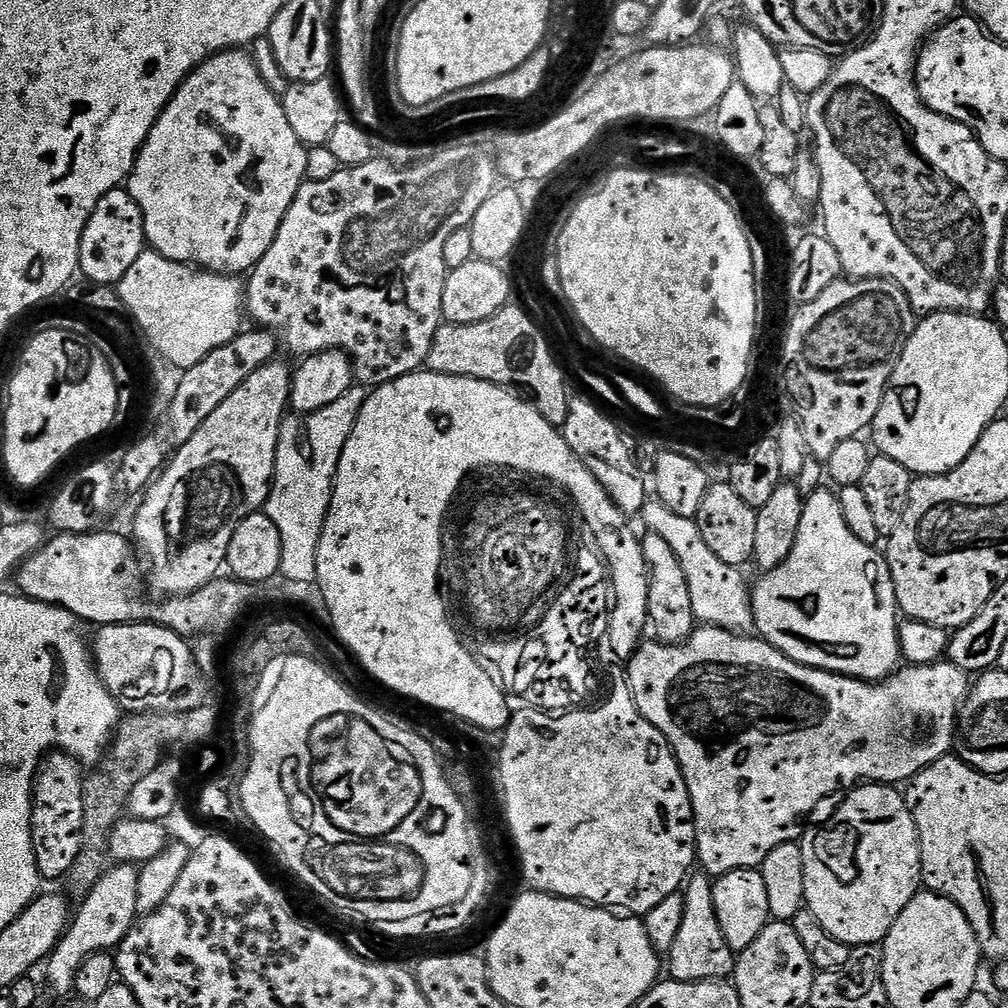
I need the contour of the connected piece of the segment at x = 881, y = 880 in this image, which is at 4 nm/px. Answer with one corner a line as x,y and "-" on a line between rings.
864,782
859,786
851,789
843,797
844,800
836,808
836,813
825,822
821,828
812,828
803,833
802,839
799,841
802,850
802,862
804,863
804,873
806,874
806,894
804,895
804,903
807,911
814,914
814,918
818,918
818,922
822,922
822,930
826,930
826,934
830,934
834,938
838,938
838,942
846,942
850,946
859,946
862,944
883,945
886,934
890,934
890,926
894,926
894,922
898,922
898,914
902,914
902,910
906,910
906,906
910,902
910,898
914,898
916,893
921,891
922,877
920,874
920,843
918,842
918,830
914,826
914,818
912,811
908,809
908,801
903,795
900,796
895,787
881,784
879,782

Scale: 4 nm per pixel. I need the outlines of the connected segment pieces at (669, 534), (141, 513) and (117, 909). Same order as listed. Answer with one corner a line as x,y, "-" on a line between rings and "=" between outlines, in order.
649,498
644,501
642,513
645,529
658,534
678,558
682,566
682,574
686,574
686,587
690,589
690,606
694,606
694,614
701,625
709,628
724,628
737,634
753,627
752,597
750,584
744,581
744,572
730,566
706,546
702,539
702,530
698,530
695,520
682,518
682,514
674,514
670,506
660,500
=
273,358
254,370
254,374
250,374
250,378
246,378
246,382
227,396
222,406
218,406
218,410
214,410
198,430
194,430
190,442
176,449
163,471
149,483
142,496
144,501
136,512
131,535
146,561
147,587
151,591
153,588
157,597
189,596
217,579
228,559
230,538
234,538
238,522
261,511
268,501
276,469
280,427
284,424
292,398
292,374
293,369
287,368
280,358
=
116,864
109,867
104,877
83,897
80,909
75,909
70,927
64,937
48,955
48,984
58,995
67,997
76,987
76,975
82,970
82,962
99,952
112,952
130,934
132,925
138,919
138,878
140,868
135,864

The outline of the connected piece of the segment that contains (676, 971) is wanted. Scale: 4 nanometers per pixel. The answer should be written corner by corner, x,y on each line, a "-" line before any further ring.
693,875
683,885
682,926
674,938
674,946
670,946
666,953
666,972
671,979
682,982
727,981
736,967
736,956
730,950
726,938
722,938
722,926
718,926
718,914
714,914
713,881
707,875
699,875

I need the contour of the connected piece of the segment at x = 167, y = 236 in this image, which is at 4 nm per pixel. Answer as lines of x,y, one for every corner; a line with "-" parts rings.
229,50
220,52
217,56
211,56
203,60
188,77
178,86
178,90
170,98
170,102
162,110
162,114
154,122
146,142
136,155
136,165
132,173
128,175
126,187
129,194
138,202
144,219
144,239
150,245
151,251
168,260
179,264
195,266
201,270
219,272
221,274
243,274
251,273
252,267
270,250
274,238
278,234
278,226
290,210
290,202
294,202
294,194
298,194
301,184
306,179
306,154
308,148
294,134
290,121
286,118
286,110
281,97
266,86
262,74
258,74
258,66
252,61
251,55
244,50

